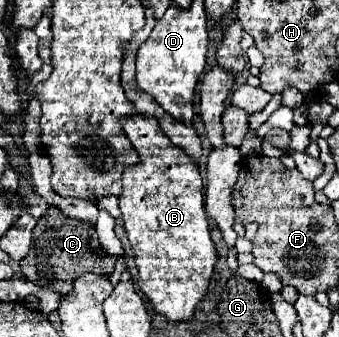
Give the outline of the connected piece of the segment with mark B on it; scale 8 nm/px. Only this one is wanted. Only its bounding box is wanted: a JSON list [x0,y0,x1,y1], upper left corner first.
[119,117,217,321]

